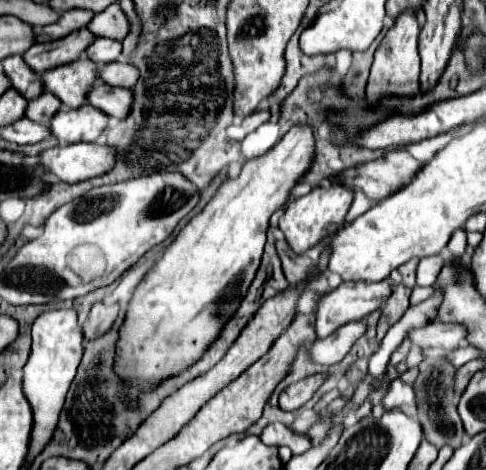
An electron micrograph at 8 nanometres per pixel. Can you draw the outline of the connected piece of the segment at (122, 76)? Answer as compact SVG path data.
M110 62L104 64L100 70L100 78L102 82L110 84L110 86L120 86L120 88L132 88L138 80L138 70L130 64L122 64L122 62Z

